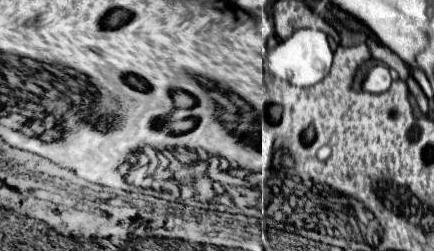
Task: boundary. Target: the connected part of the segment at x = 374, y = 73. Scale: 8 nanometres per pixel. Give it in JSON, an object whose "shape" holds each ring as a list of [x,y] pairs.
{"shape":[[[376,64],[368,70],[364,82],[362,82],[362,92],[368,92],[368,94],[382,94],[390,88],[390,70],[388,66],[384,64]]]}

